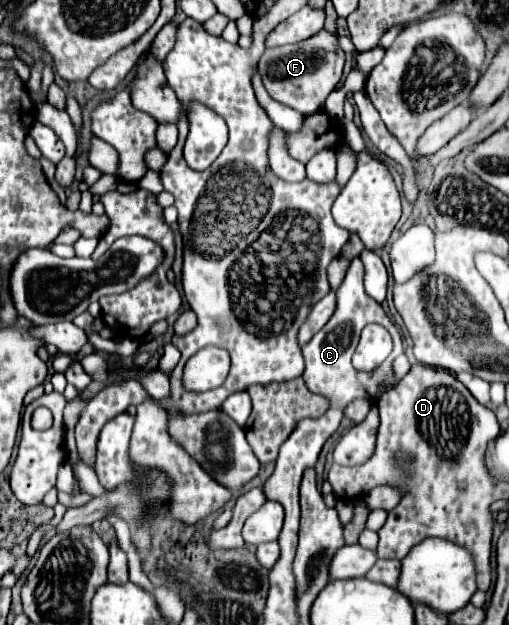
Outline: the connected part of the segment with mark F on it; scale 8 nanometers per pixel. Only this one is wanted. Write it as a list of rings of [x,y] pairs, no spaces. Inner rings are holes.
[[[321,30],[319,34],[301,44],[265,50],[259,60],[259,72],[273,100],[301,112],[303,116],[311,116],[325,106],[327,96],[333,92],[333,88],[337,88],[343,76],[343,64],[345,54],[337,46],[337,36],[329,34],[327,30]]]

